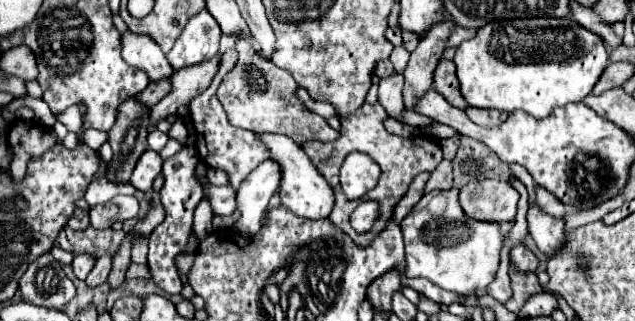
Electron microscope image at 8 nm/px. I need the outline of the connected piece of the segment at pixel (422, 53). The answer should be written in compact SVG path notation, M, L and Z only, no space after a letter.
M443 22L443 26L435 26L435 30L429 30L425 38L421 38L417 50L411 54L411 60L403 72L405 76L403 100L409 110L417 102L417 98L431 88L433 72L437 68L437 62L443 56L451 26L453 22Z

